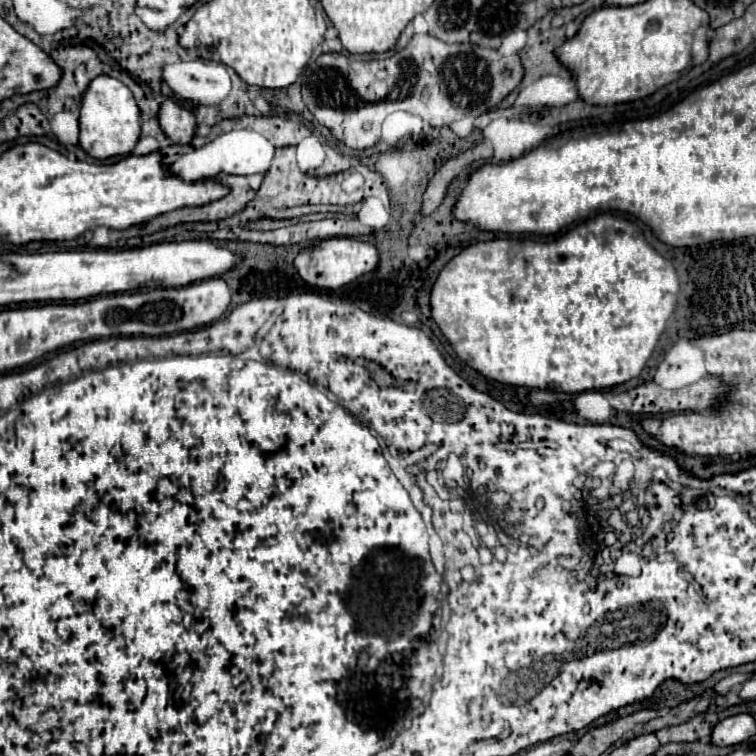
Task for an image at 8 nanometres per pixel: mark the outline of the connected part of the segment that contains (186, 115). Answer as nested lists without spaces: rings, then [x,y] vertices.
[[[165,100],[159,110],[159,124],[165,136],[175,140],[177,144],[189,144],[195,136],[195,116],[193,112],[181,108],[175,100]]]

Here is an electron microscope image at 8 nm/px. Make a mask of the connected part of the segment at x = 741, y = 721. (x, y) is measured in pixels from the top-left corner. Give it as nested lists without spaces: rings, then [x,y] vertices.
[[[751,714],[729,716],[715,724],[711,732],[711,744],[715,746],[733,746],[755,734],[755,720]]]

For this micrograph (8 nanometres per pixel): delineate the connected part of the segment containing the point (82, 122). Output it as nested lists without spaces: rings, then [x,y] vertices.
[[[97,76],[83,98],[81,118],[79,118],[79,146],[93,158],[105,160],[113,156],[127,156],[133,152],[141,136],[141,112],[131,94],[131,90],[117,78]]]

